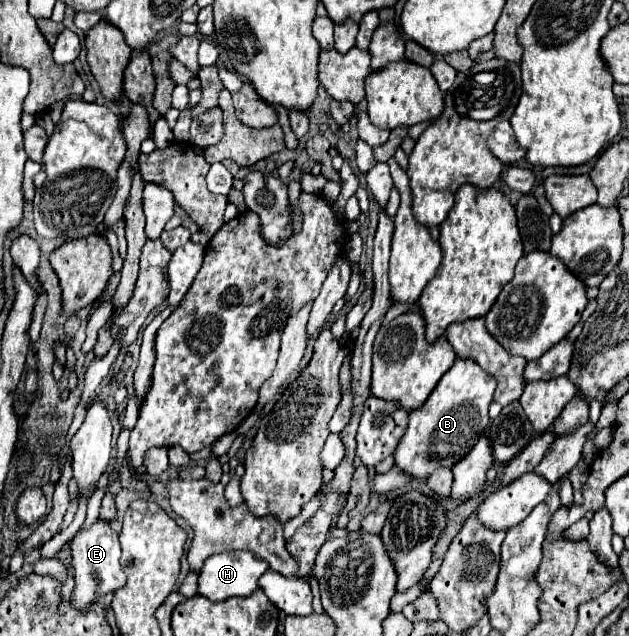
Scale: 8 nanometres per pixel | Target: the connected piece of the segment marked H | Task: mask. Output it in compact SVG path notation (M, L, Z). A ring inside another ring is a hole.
M251 552L213 554L205 560L197 594L213 602L221 602L231 596L251 596L259 584L259 576L269 568L263 560L257 560Z

